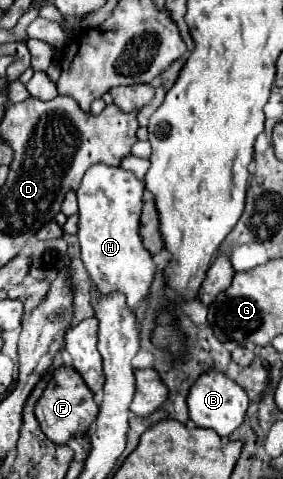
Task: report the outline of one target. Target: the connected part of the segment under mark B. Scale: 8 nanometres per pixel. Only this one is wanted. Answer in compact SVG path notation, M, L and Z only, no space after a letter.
M207 370L191 386L187 404L189 404L189 418L199 428L211 428L219 436L229 436L243 422L249 398L245 394L245 390L239 384L235 384L227 374L223 374L219 370Z

